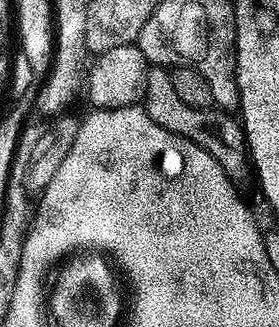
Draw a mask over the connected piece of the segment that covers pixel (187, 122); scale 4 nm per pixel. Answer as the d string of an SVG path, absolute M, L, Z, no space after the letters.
M151 65L148 68L141 107L147 112L149 119L157 123L157 127L165 127L165 131L169 131L173 136L183 141L191 141L205 151L209 151L209 155L217 159L217 163L227 172L228 177L240 179L239 177L245 176L246 173L248 176L249 154L247 141L243 138L242 124L234 116L228 115L218 107L210 109L189 107L189 103L184 103L178 97L177 90L173 88L171 82L170 72L164 66Z

